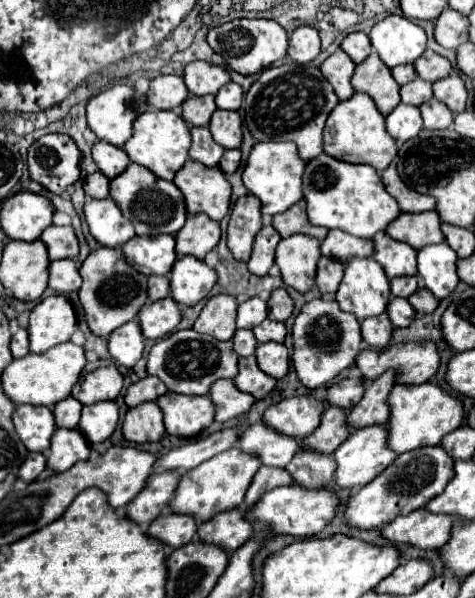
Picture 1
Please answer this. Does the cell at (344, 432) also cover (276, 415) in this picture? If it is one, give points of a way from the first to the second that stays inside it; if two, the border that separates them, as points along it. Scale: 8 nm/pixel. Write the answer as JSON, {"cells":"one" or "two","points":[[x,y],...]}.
{"cells":"two","points":[[301,442],[308,435],[311,435],[317,429],[317,426],[320,426],[321,414],[324,413],[327,406]]}

